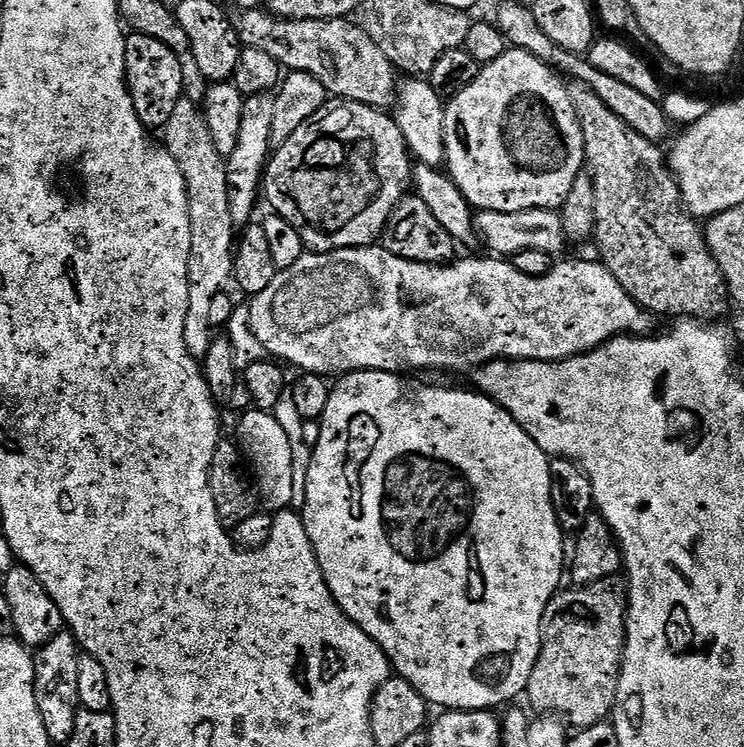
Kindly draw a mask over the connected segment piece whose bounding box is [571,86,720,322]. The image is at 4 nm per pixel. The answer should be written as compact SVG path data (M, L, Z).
M576 86L571 89L571 93L572 105L584 135L586 168L594 182L594 244L600 247L599 259L606 270L618 278L618 286L622 286L622 290L626 290L626 294L634 298L636 304L657 317L672 315L672 318L695 318L701 322L715 317L712 315L720 304L715 263L711 260L701 229L696 226L697 221L682 207L680 185L666 163L665 153L660 153L653 141L625 124L589 88Z

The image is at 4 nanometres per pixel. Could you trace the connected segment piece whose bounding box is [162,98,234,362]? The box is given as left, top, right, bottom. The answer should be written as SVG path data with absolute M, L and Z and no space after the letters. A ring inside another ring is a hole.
M181 98L174 114L170 114L170 122L162 130L162 143L168 152L178 162L178 170L182 170L182 178L188 191L188 209L190 210L190 262L188 263L188 305L186 306L186 350L198 362L203 361L204 355L210 350L214 339L214 327L210 320L210 306L214 296L228 288L227 284L233 279L234 225L230 218L228 205L228 179L224 173L226 164L214 150L214 138L210 138L210 130L204 121L204 113L198 107L197 101Z

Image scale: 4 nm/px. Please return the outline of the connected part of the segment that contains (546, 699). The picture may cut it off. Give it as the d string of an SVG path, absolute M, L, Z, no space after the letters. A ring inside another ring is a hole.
M609 578L599 580L593 584L568 586L556 593L551 602L546 606L546 614L542 618L542 630L540 631L540 657L534 662L534 674L530 674L526 700L534 707L540 708L541 713L555 714L563 718L573 729L589 728L595 724L607 721L616 707L616 695L618 694L618 682L620 681L620 666L624 663L624 639L628 633L628 594L623 583L619 579Z

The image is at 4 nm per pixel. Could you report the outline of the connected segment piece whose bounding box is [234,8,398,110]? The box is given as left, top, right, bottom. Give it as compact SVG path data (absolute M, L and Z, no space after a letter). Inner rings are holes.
M255 8L235 17L236 33L244 48L264 50L288 72L305 72L322 82L325 93L336 100L353 100L371 108L388 110L398 100L397 69L379 46L348 18L338 20L281 20Z

